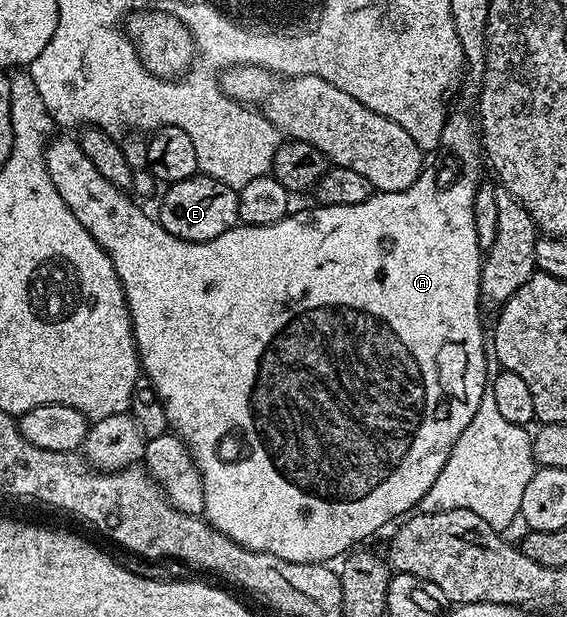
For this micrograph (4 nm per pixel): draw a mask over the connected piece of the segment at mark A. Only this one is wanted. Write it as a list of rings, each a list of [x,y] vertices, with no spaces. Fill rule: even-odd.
[[[455,110],[448,114],[441,133],[441,146],[437,154],[432,158],[436,159],[432,163],[430,160],[424,166],[423,172],[417,177],[417,181],[413,181],[413,185],[409,185],[409,189],[373,193],[365,201],[361,201],[361,205],[329,205],[328,207],[315,205],[312,206],[312,211],[292,210],[284,219],[277,221],[273,225],[257,225],[256,227],[236,225],[230,227],[225,233],[221,233],[204,243],[194,243],[193,241],[173,237],[173,233],[169,233],[160,225],[158,218],[151,216],[150,219],[127,196],[130,194],[124,188],[105,181],[105,177],[101,177],[101,173],[97,173],[97,169],[93,169],[93,161],[89,161],[89,157],[85,157],[85,153],[80,149],[78,142],[74,138],[55,139],[52,143],[50,140],[45,147],[45,158],[47,160],[47,172],[53,181],[53,185],[57,185],[57,193],[61,193],[61,201],[65,201],[65,205],[69,205],[73,217],[77,217],[77,221],[81,221],[81,225],[85,225],[85,229],[89,229],[93,241],[97,241],[97,245],[101,245],[101,249],[113,261],[113,269],[117,269],[117,277],[123,286],[125,301],[131,314],[131,328],[135,334],[135,348],[139,354],[139,366],[146,382],[154,387],[155,392],[159,394],[159,400],[163,402],[163,408],[167,414],[168,428],[178,435],[184,445],[191,451],[191,459],[195,462],[195,468],[197,468],[199,475],[203,479],[203,492],[205,493],[203,515],[211,526],[216,527],[222,535],[228,535],[233,542],[239,543],[250,551],[273,553],[285,561],[327,563],[332,561],[331,559],[337,558],[336,560],[338,560],[340,557],[346,556],[352,548],[362,544],[359,543],[362,539],[367,539],[370,535],[377,534],[386,523],[392,522],[391,524],[394,524],[400,517],[406,516],[418,508],[422,498],[425,497],[425,493],[428,493],[429,487],[433,485],[433,481],[437,479],[437,475],[443,469],[454,443],[464,432],[465,427],[469,425],[469,421],[473,419],[473,415],[481,403],[483,393],[489,388],[485,351],[483,349],[485,342],[483,319],[479,316],[479,307],[481,308],[479,278],[481,277],[483,261],[479,242],[477,241],[477,229],[473,225],[473,201],[481,186],[479,170],[485,167],[485,159],[481,154],[481,132],[472,116],[470,119],[465,112]]]

